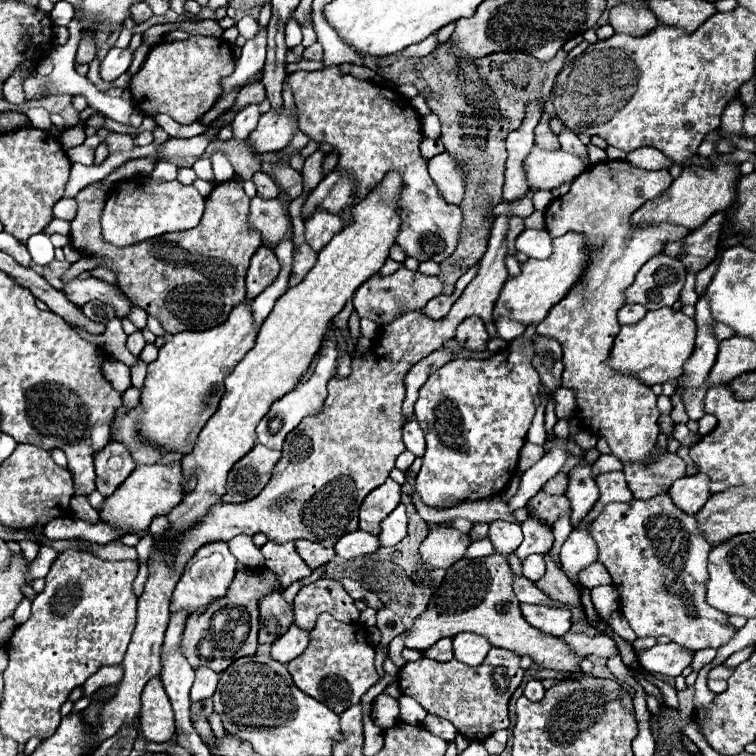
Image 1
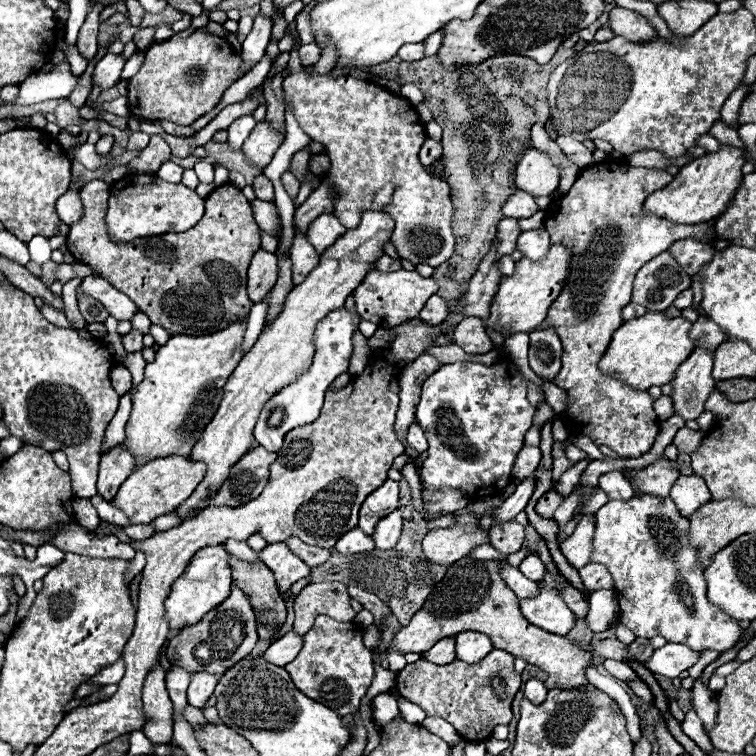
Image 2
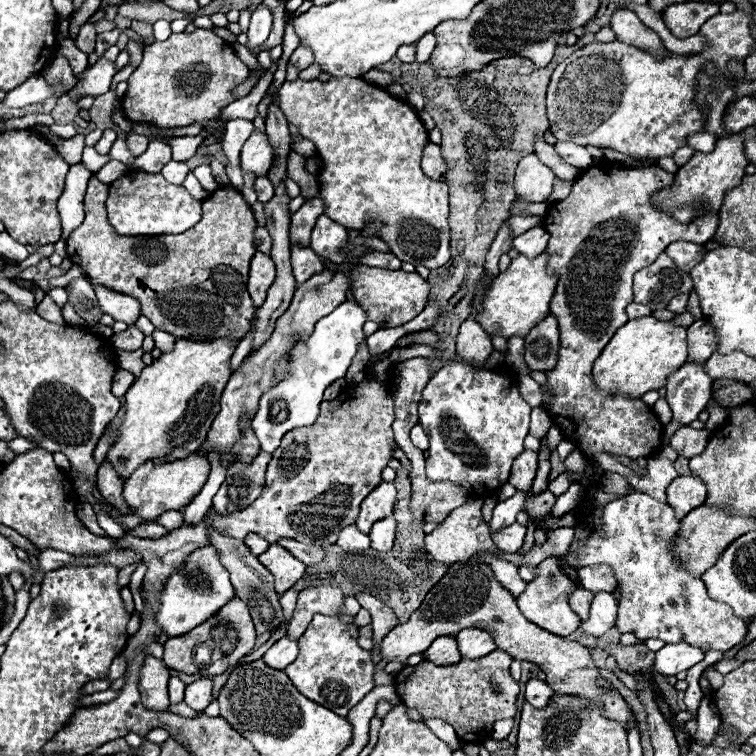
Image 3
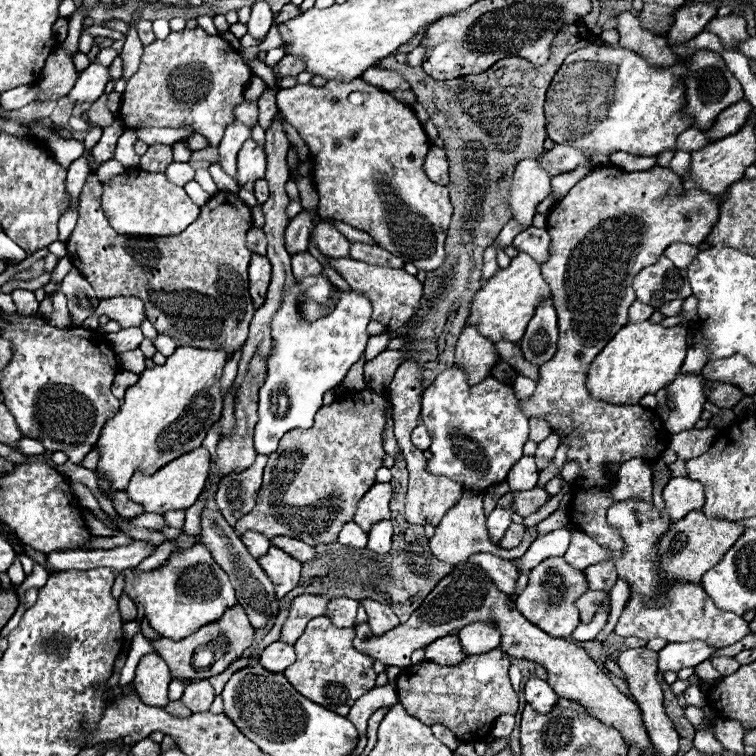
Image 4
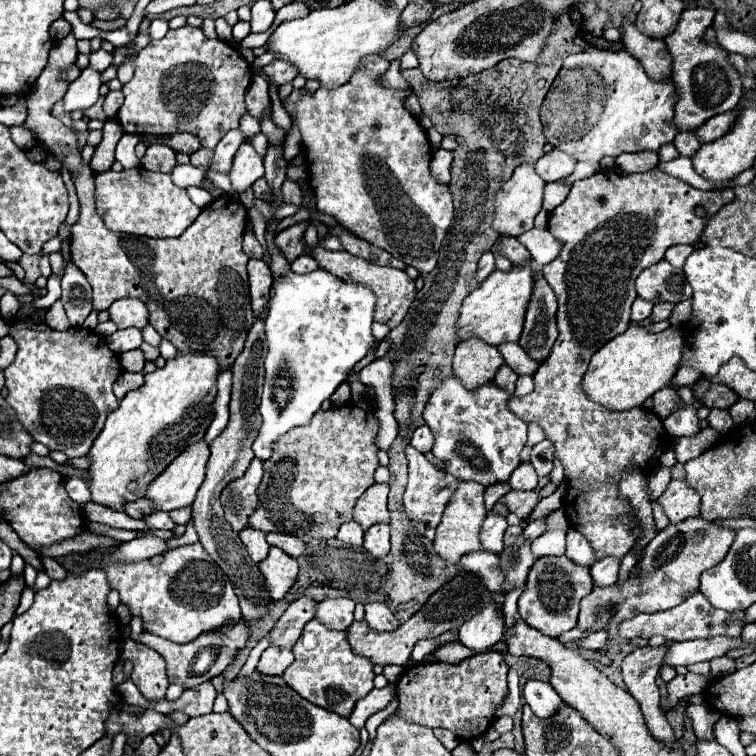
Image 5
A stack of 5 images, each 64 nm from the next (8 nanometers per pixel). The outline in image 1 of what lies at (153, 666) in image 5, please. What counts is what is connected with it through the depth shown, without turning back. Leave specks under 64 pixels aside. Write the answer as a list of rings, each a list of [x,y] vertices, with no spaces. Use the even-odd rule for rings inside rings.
[[[154,676],[144,686],[140,728],[148,742],[165,743],[174,736],[174,714],[160,676]]]

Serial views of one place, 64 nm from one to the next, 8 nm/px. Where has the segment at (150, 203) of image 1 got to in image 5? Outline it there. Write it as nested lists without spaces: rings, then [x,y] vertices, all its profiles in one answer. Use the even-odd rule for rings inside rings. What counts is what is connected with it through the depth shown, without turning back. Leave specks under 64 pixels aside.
[[[130,168],[122,172],[96,174],[96,212],[112,232],[126,232],[146,238],[176,238],[202,212],[184,188],[178,188],[170,174],[150,172],[144,168]]]

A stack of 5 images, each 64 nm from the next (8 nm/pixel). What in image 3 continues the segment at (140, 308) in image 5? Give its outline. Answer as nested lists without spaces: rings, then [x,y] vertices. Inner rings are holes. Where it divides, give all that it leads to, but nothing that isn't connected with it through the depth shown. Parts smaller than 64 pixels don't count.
[[[94,286],[96,296],[98,296],[99,306],[104,314],[112,316],[114,320],[126,322],[128,326],[136,324],[140,318],[140,302],[132,296],[126,294],[112,294],[110,290],[102,286]]]

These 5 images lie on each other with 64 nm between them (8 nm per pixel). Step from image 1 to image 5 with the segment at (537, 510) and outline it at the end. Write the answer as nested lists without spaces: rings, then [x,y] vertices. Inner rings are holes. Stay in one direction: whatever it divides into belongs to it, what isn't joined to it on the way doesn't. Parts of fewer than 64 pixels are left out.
[[[510,490],[508,494],[502,496],[502,504],[508,506],[508,512],[516,514],[518,518],[526,518],[528,514],[532,514],[534,506],[538,504],[538,492],[518,492],[518,490]]]

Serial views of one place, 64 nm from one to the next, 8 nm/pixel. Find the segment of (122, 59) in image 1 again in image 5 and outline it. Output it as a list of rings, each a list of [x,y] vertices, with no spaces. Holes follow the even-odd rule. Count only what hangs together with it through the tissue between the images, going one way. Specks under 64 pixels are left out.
[[[84,68],[80,78],[76,78],[66,94],[64,94],[64,110],[70,114],[70,112],[76,112],[76,110],[86,110],[90,108],[98,98],[100,98],[100,72],[92,70],[92,68]]]

